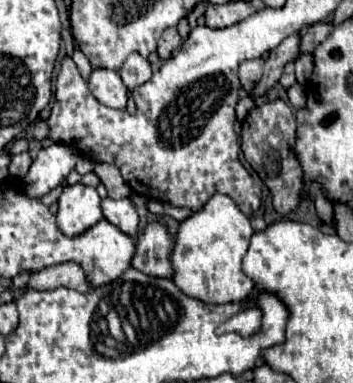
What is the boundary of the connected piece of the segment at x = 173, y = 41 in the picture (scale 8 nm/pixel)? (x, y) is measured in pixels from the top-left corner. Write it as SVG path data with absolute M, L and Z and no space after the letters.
M169 27L169 29L165 29L165 33L163 33L161 39L159 39L157 53L159 53L159 57L165 61L165 59L171 57L171 53L173 53L179 45L181 45L181 37L179 37L179 33L177 33L177 27Z

